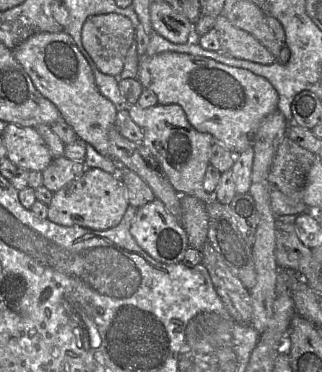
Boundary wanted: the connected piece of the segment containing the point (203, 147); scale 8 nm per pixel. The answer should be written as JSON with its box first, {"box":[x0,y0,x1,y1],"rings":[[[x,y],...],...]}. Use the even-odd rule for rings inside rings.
{"box":[128,103,217,203],"rings":[[[136,103],[128,110],[132,120],[142,129],[142,144],[149,149],[161,166],[174,189],[181,195],[192,195],[204,203],[217,201],[215,194],[207,192],[203,186],[204,175],[210,165],[210,149],[214,137],[196,130],[188,121],[179,104],[156,104],[143,108]]]}

